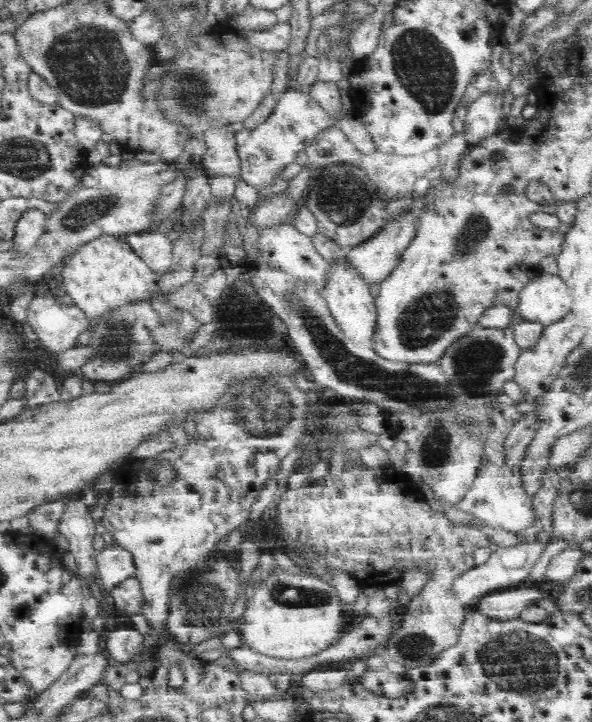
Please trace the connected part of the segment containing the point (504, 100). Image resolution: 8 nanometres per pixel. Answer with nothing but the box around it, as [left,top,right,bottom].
[465,83,510,146]

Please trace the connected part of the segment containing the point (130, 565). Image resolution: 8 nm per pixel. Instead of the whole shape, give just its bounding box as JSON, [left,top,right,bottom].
[97,542,136,596]

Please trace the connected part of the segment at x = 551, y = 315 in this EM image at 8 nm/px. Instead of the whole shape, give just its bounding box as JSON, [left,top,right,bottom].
[516,272,575,326]

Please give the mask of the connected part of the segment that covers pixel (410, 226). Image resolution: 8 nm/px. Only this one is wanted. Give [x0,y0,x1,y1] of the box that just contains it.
[345,211,418,290]

